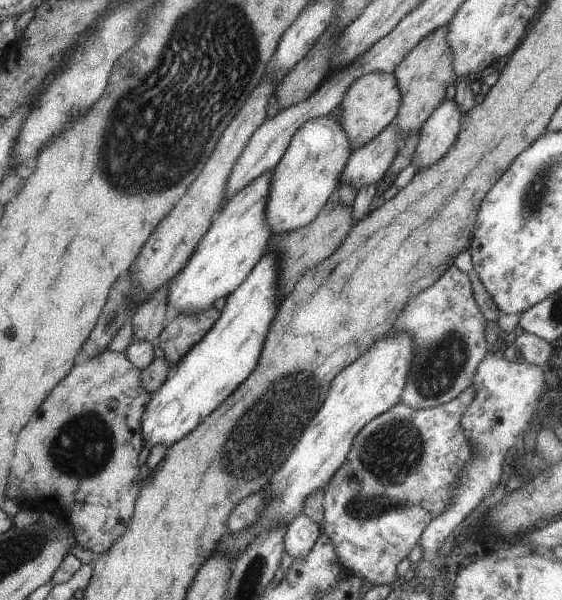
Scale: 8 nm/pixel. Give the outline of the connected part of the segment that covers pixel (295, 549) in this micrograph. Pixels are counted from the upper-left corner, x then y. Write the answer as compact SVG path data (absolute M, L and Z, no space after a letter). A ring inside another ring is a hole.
M301 512L287 526L284 537L284 551L293 559L303 556L312 548L319 537L319 524Z

